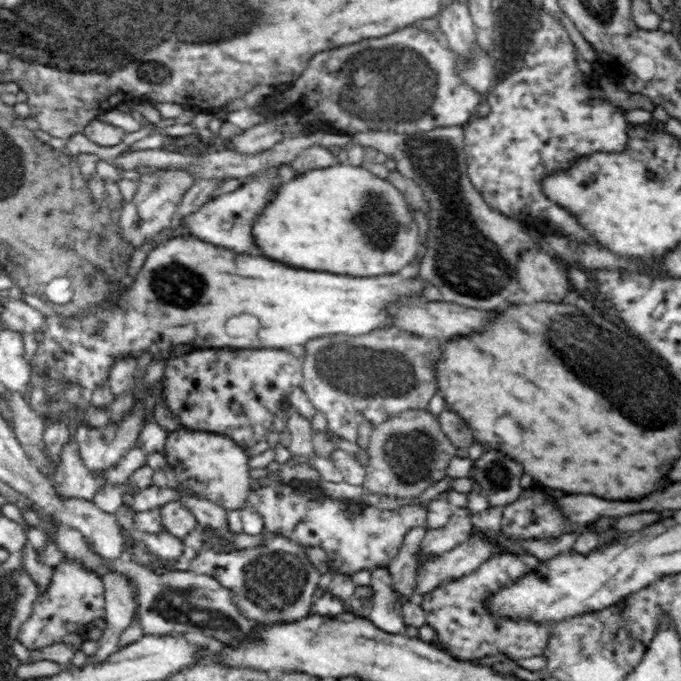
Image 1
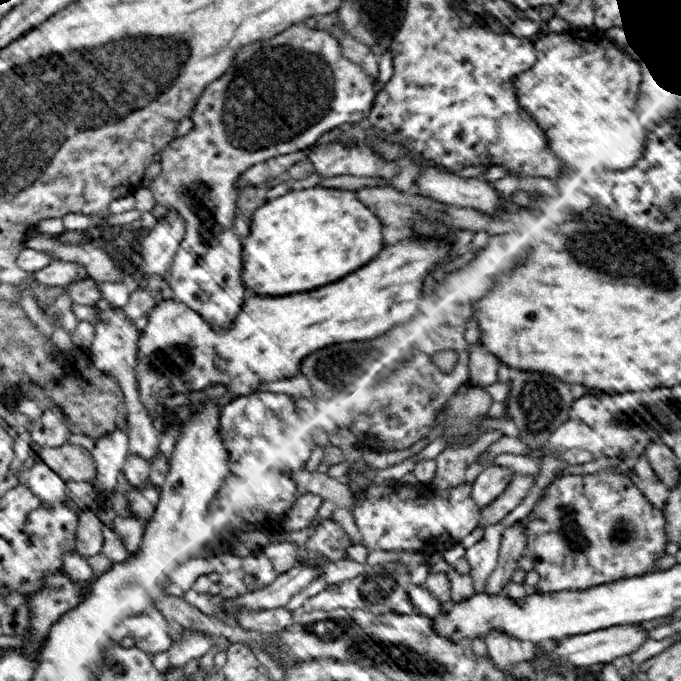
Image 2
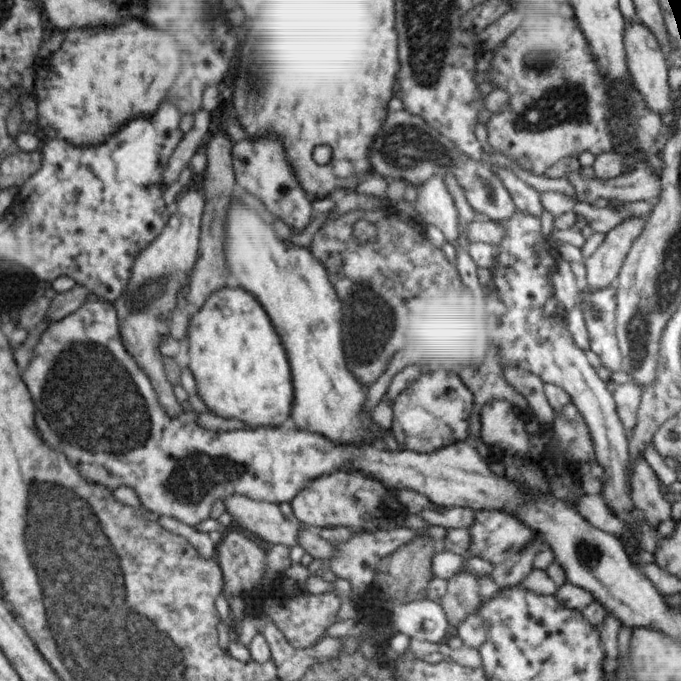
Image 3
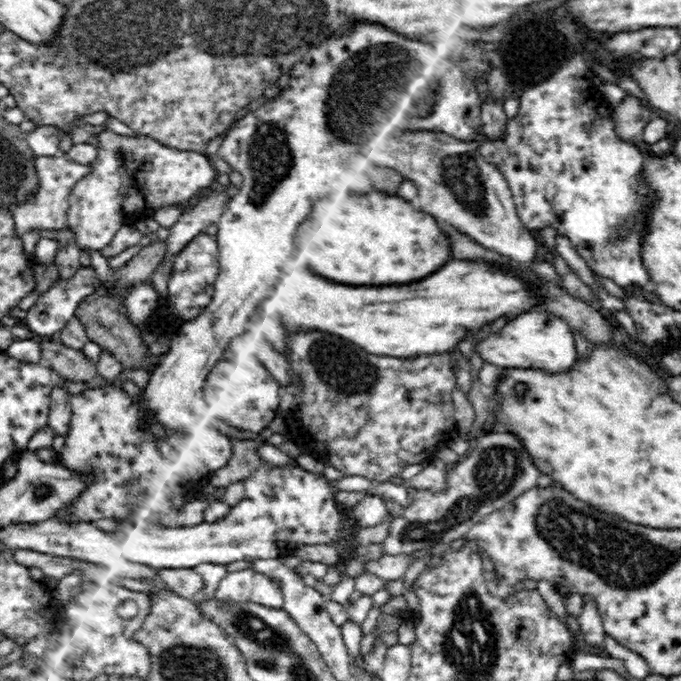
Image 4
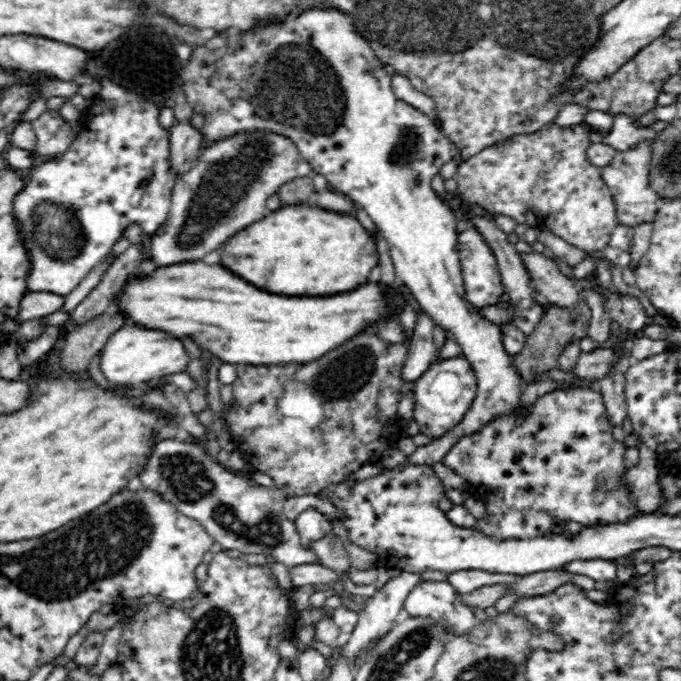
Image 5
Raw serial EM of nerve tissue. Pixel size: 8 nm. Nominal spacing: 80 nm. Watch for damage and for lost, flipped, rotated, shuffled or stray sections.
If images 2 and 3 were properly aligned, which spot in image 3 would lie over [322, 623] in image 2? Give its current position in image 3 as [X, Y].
[626, 364]

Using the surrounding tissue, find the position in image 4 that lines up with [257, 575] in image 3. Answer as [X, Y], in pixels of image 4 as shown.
[155, 176]

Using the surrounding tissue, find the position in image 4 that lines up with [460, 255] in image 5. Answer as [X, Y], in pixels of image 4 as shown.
[217, 260]

